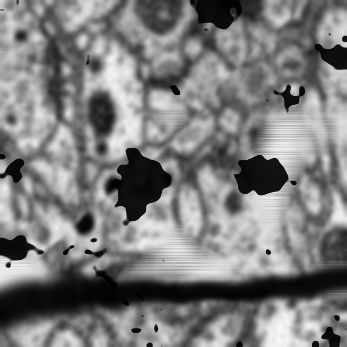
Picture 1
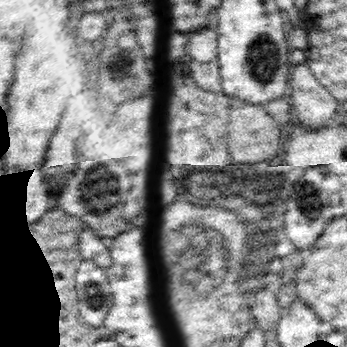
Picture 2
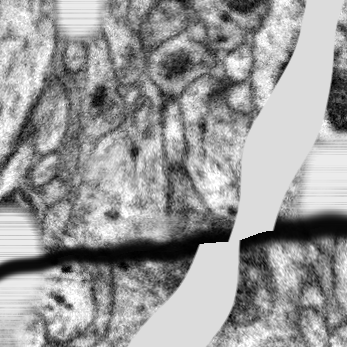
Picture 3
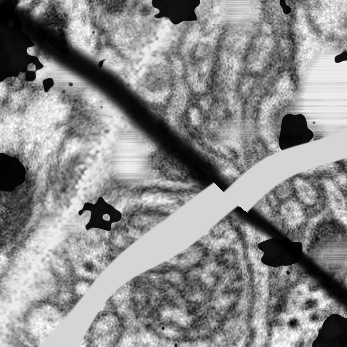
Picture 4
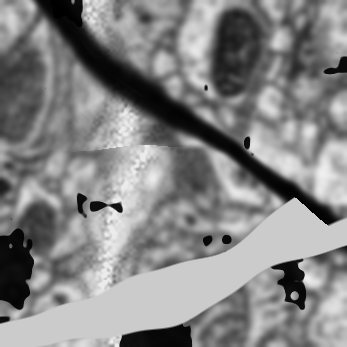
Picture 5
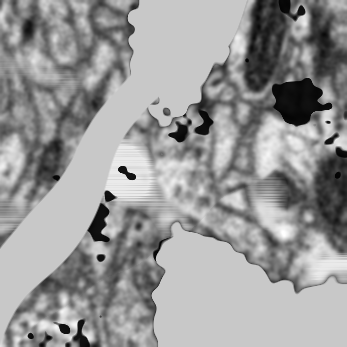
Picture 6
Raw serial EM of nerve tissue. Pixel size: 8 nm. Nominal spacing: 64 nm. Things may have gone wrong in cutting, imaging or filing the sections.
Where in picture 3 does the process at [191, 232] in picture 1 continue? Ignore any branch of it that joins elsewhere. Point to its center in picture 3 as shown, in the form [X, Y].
[173, 134]

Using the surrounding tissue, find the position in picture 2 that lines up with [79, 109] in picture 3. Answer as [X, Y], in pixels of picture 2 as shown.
[101, 72]

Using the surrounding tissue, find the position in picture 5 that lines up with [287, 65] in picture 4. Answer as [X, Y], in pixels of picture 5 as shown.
[41, 24]

